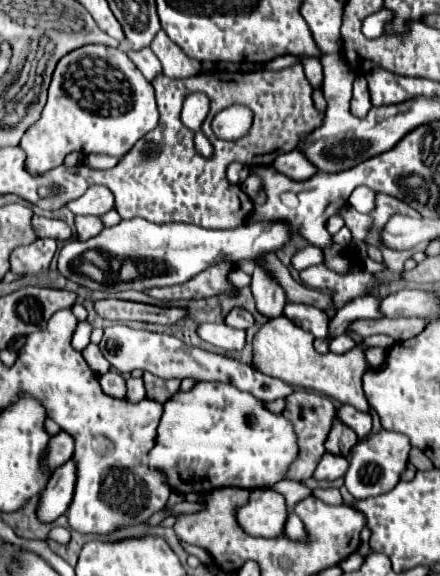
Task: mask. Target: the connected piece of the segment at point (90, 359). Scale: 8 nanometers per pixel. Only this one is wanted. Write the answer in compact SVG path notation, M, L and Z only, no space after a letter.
M98 348L98 352L94 352L94 354L86 354L84 360L90 364L90 368L92 368L96 374L104 374L104 372L108 372L108 368L110 368L110 364L108 364L106 358L102 356L100 348Z

